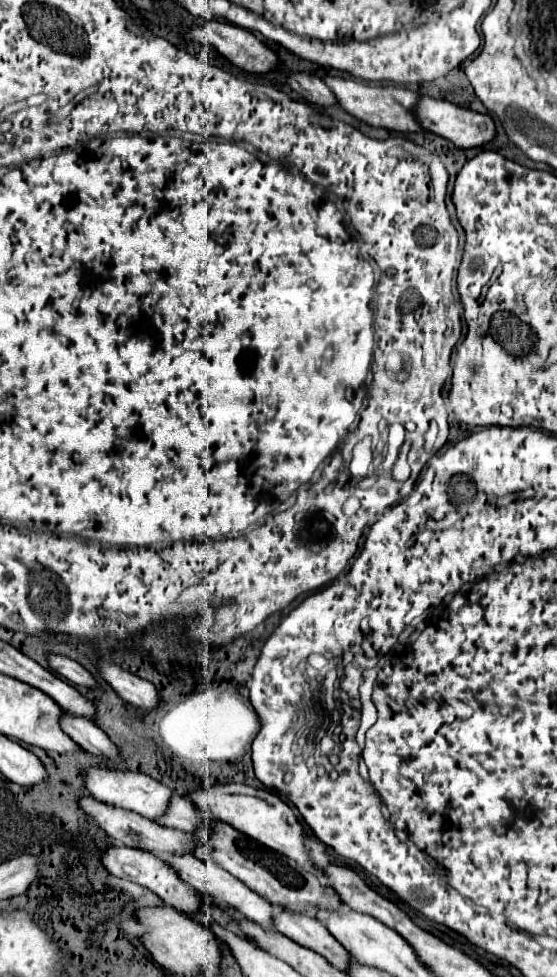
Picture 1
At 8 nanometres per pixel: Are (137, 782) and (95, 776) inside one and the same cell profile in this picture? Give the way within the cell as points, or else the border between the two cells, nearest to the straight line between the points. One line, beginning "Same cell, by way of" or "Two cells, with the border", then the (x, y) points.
Same cell, by way of (114, 782)

